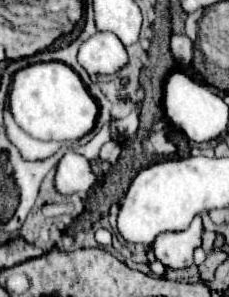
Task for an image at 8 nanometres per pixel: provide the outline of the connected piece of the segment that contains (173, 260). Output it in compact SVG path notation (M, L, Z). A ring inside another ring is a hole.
M196 217L186 231L164 233L162 245L154 245L152 251L168 269L186 269L192 265L192 251L202 243L202 219Z

